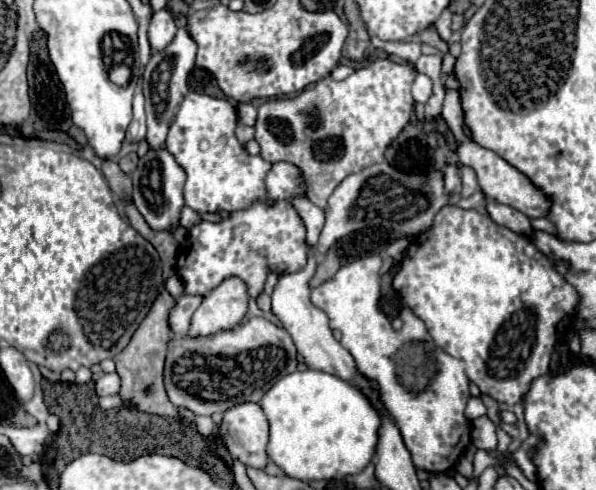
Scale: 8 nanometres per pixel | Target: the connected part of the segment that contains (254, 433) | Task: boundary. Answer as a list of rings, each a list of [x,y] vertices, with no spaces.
[[[239,404],[225,412],[221,430],[225,434],[229,454],[245,466],[263,470],[269,464],[269,456],[265,452],[269,424],[259,404]]]

